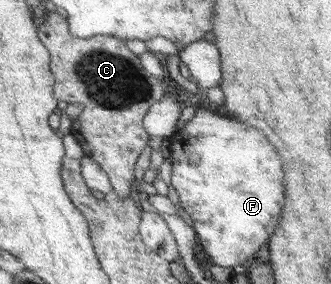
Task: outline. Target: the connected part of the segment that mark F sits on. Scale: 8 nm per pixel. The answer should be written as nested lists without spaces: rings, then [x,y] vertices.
[[[203,105],[195,111],[195,115],[188,120],[184,126],[182,126],[177,133],[170,138],[169,150],[172,164],[172,178],[171,184],[175,188],[177,194],[180,198],[180,204],[182,208],[189,214],[191,220],[194,224],[194,229],[198,235],[198,240],[203,246],[203,250],[207,256],[207,259],[211,261],[212,264],[217,264],[217,266],[223,266],[223,268],[231,268],[233,266],[244,265],[248,266],[257,256],[259,248],[263,244],[270,244],[271,235],[275,234],[278,230],[279,225],[282,222],[283,209],[287,206],[287,188],[285,188],[285,168],[283,164],[283,158],[279,158],[277,154],[278,150],[275,150],[275,146],[267,140],[267,136],[257,130],[257,128],[251,128],[243,122],[237,122],[237,120],[229,120],[229,118],[223,118],[221,116],[223,111],[210,108],[208,105]]]

